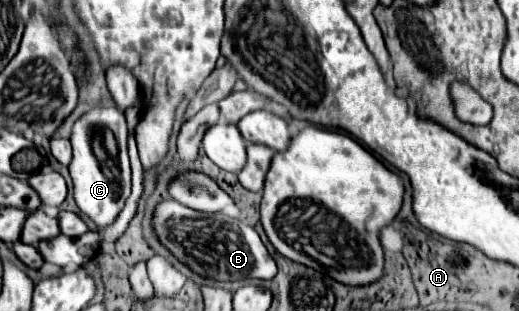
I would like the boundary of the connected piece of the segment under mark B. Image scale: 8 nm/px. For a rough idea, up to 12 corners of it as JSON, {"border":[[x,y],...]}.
{"border":[[174,200],[154,208],[160,244],[216,282],[272,280],[258,232]]}

